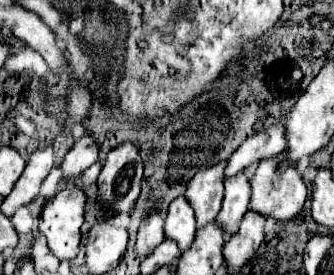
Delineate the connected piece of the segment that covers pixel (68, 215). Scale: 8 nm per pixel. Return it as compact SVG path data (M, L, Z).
M74 185L64 187L56 197L44 203L40 231L46 235L48 247L58 259L74 259L78 253L84 205L86 193Z

